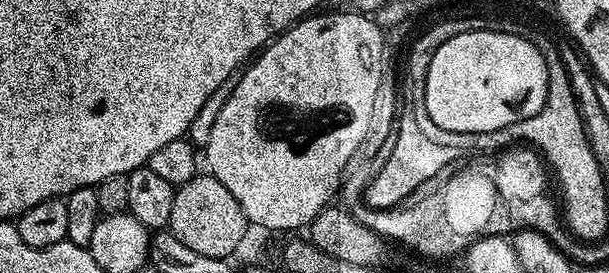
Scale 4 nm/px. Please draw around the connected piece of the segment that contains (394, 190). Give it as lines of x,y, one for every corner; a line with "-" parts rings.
400,104
396,129
396,146
393,147
392,154
380,167
380,172
372,178
371,184
367,186
364,193
364,201
370,208
396,206
426,179
443,175
446,172
445,168
455,163
455,148
438,148
438,144
430,144
430,140
426,140
422,132
418,132
418,124
414,124
414,116
410,116
410,104

